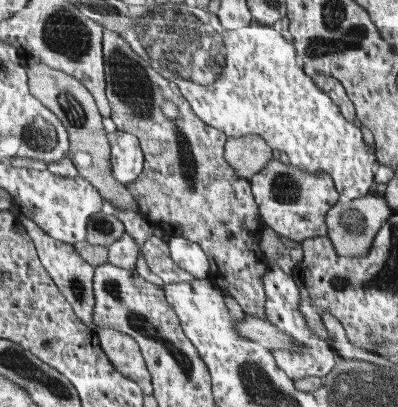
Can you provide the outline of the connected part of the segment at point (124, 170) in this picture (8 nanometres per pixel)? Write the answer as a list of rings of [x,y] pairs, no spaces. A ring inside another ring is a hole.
[[[122,130],[108,133],[108,138],[112,148],[113,176],[127,187],[127,184],[139,179],[146,163],[140,138]]]

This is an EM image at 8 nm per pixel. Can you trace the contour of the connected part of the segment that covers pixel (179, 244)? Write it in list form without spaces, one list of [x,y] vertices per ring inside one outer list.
[[[173,237],[168,242],[171,257],[183,270],[196,278],[207,279],[210,272],[210,260],[207,253],[197,243],[184,237]]]

